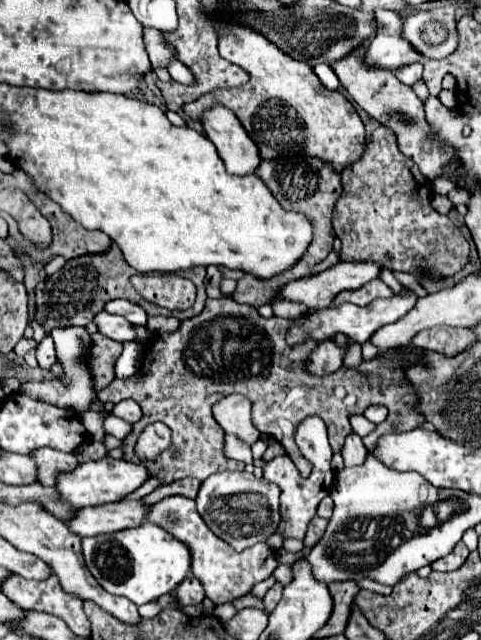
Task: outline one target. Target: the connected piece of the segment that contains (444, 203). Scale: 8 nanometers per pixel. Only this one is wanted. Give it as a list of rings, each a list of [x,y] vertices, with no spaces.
[[[435,193],[435,195],[431,197],[431,207],[433,207],[435,211],[439,211],[439,213],[445,215],[445,213],[449,213],[449,209],[451,209],[453,205],[451,205],[451,201],[449,201],[445,195],[437,195],[437,193]]]

